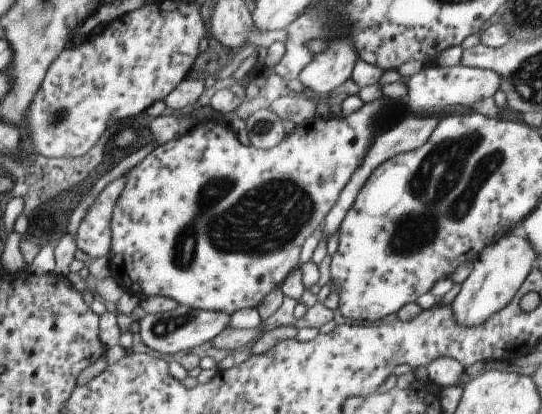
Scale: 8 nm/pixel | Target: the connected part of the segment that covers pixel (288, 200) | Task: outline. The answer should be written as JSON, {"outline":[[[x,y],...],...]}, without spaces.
{"outline":[[[381,97],[371,104],[364,104],[361,109],[346,118],[332,117],[328,120],[320,116],[303,121],[297,125],[291,135],[276,147],[259,150],[254,146],[242,145],[228,123],[215,121],[197,122],[186,134],[178,139],[159,144],[141,163],[133,167],[127,174],[126,185],[113,207],[110,222],[112,243],[109,258],[111,260],[111,277],[126,293],[134,293],[139,297],[163,296],[173,299],[181,307],[189,307],[197,311],[221,311],[231,315],[243,309],[255,309],[276,288],[282,286],[287,275],[297,267],[301,267],[299,257],[302,246],[311,235],[318,235],[317,230],[323,224],[327,213],[335,206],[342,190],[350,181],[351,175],[358,170],[376,136],[372,130],[374,116],[384,107],[394,107],[397,100]]]}

